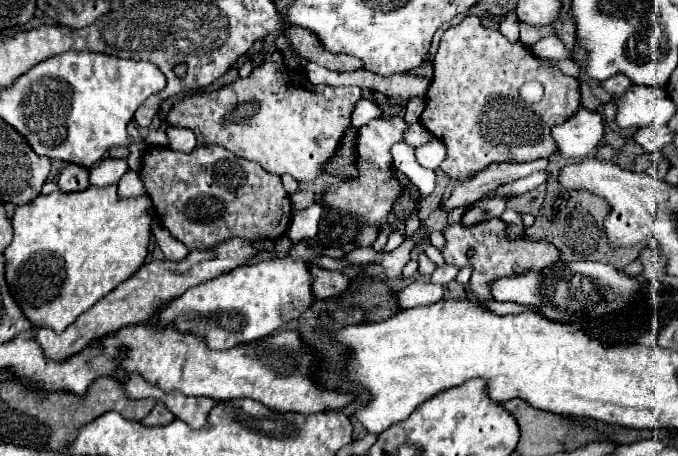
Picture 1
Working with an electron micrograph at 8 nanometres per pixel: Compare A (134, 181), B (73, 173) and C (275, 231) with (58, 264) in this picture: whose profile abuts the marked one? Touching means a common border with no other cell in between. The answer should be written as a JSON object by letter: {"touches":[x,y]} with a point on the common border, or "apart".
{"A":{"touches":[127,197]},"B":{"touches":[73,191]},"C":{"touches":[153,205]}}

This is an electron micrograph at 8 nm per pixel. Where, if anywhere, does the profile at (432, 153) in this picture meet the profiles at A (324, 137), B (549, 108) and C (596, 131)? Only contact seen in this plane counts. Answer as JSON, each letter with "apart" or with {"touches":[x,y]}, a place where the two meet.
{"A":"apart","B":{"touches":[445,146]},"C":"apart"}

